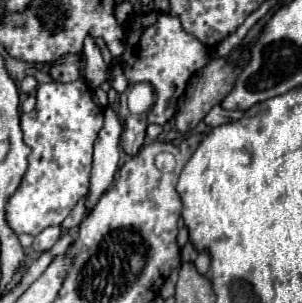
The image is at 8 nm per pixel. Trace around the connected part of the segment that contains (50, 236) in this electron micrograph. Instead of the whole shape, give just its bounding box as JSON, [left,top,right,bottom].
[33,227,61,253]

